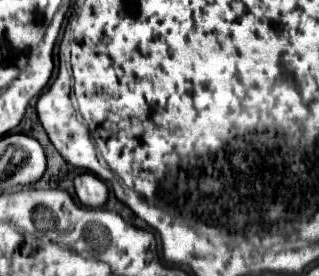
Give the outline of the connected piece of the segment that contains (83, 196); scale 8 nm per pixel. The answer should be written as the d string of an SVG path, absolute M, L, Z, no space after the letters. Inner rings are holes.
M78 174L74 178L74 188L76 188L76 196L84 206L102 206L108 198L108 186L106 182L102 182L98 176L94 174Z

